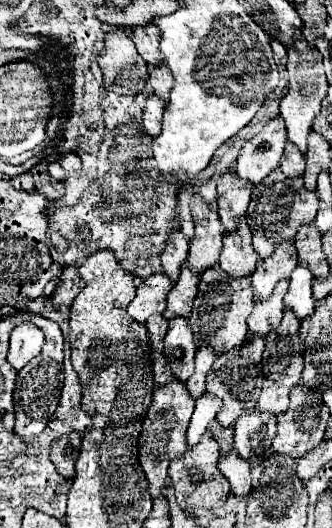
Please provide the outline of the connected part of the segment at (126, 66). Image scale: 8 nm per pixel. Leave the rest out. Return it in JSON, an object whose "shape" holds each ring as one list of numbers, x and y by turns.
{"shape":[[107,32,105,50,99,58,103,84,115,94,143,92,147,82,147,62,139,56,133,40,125,32]]}

